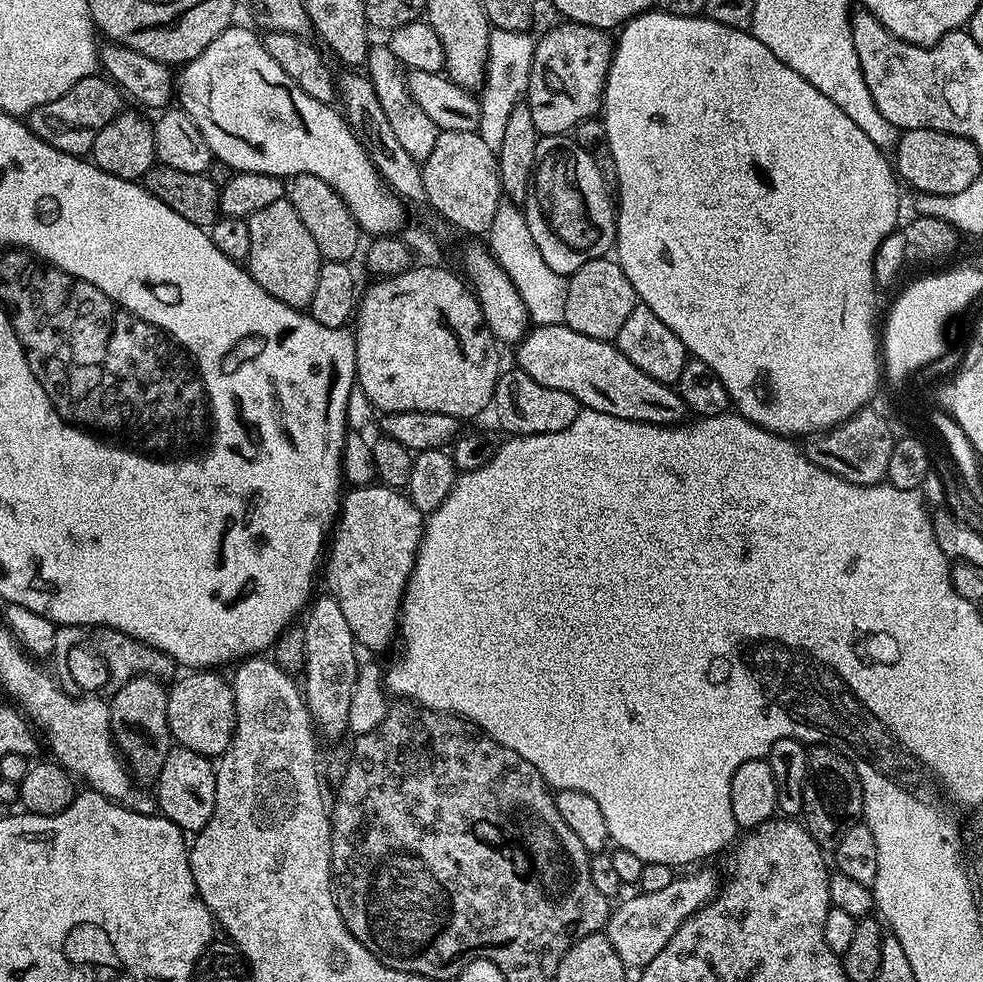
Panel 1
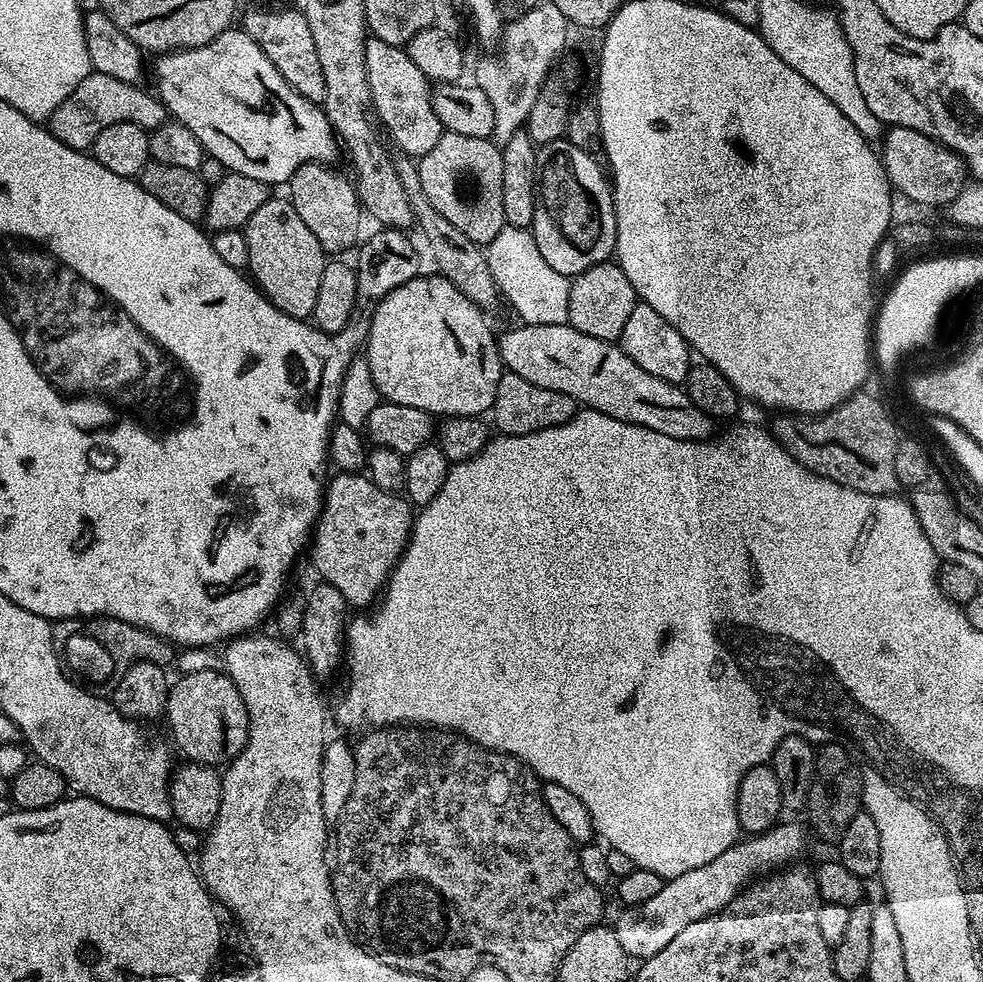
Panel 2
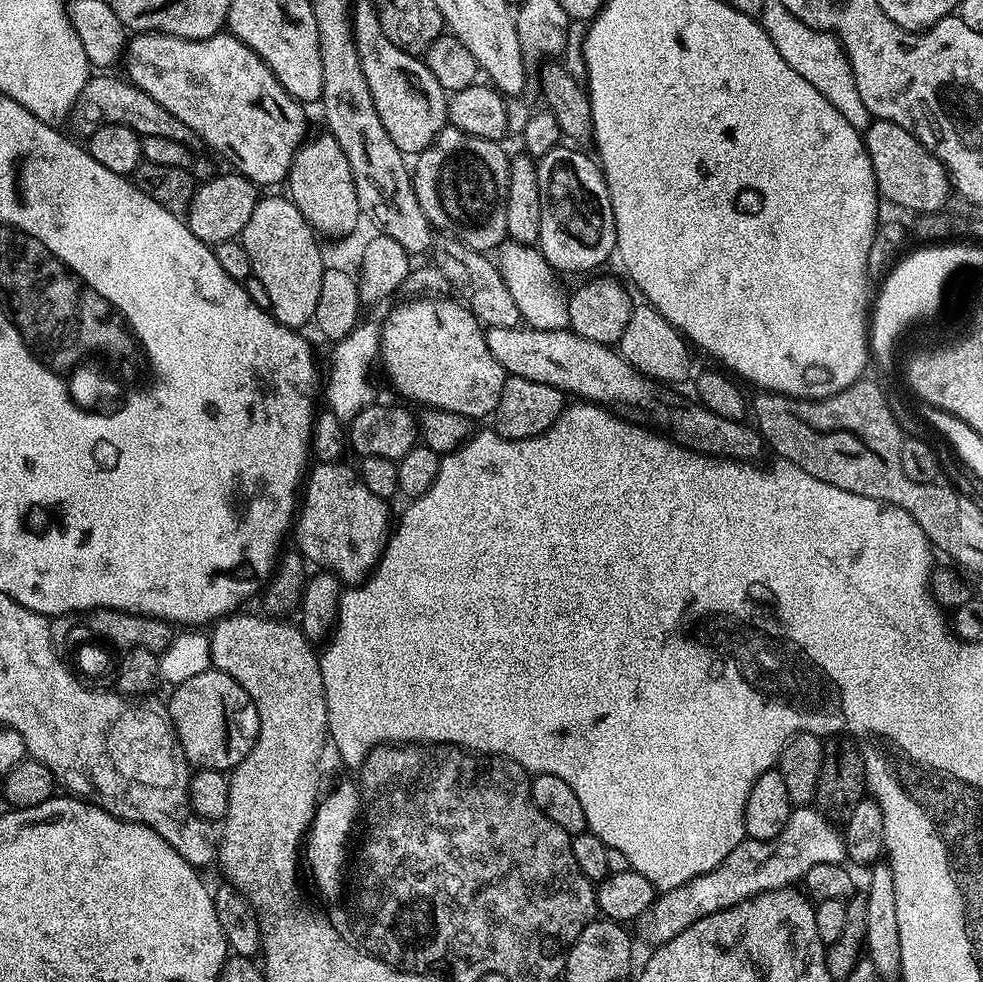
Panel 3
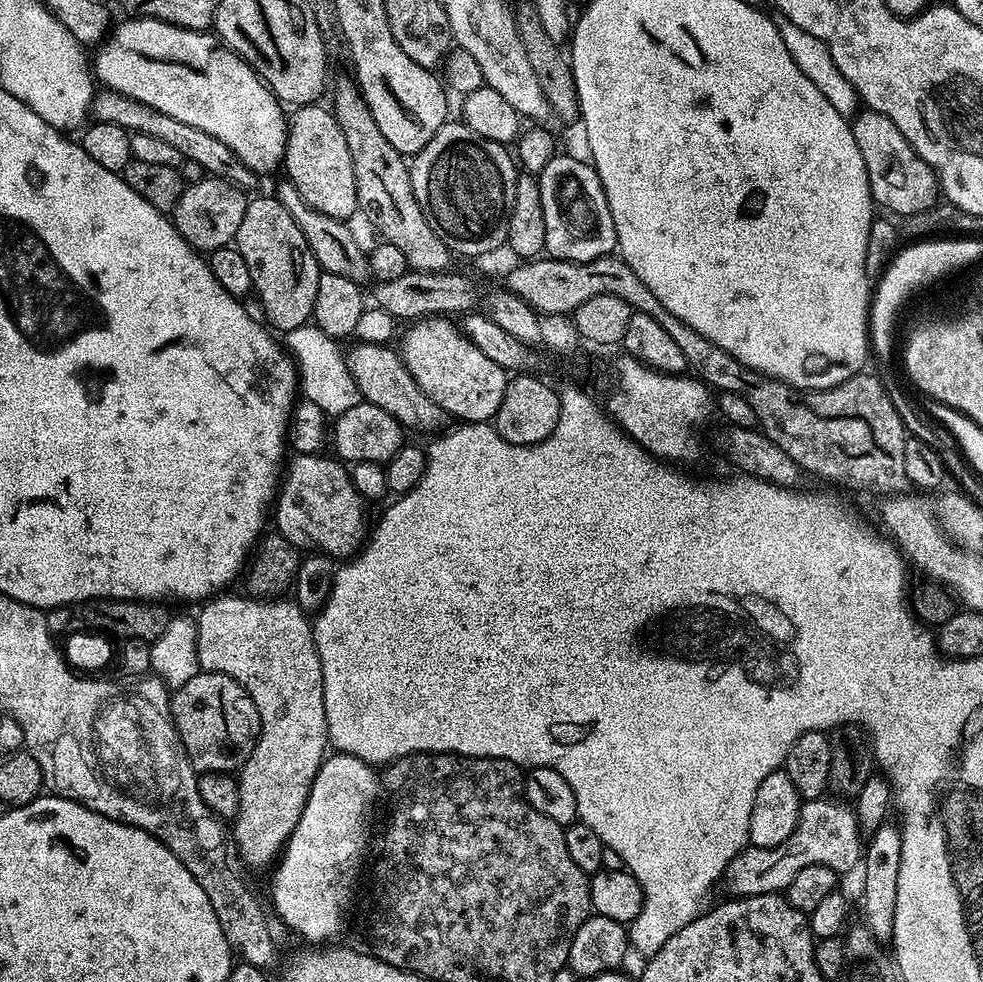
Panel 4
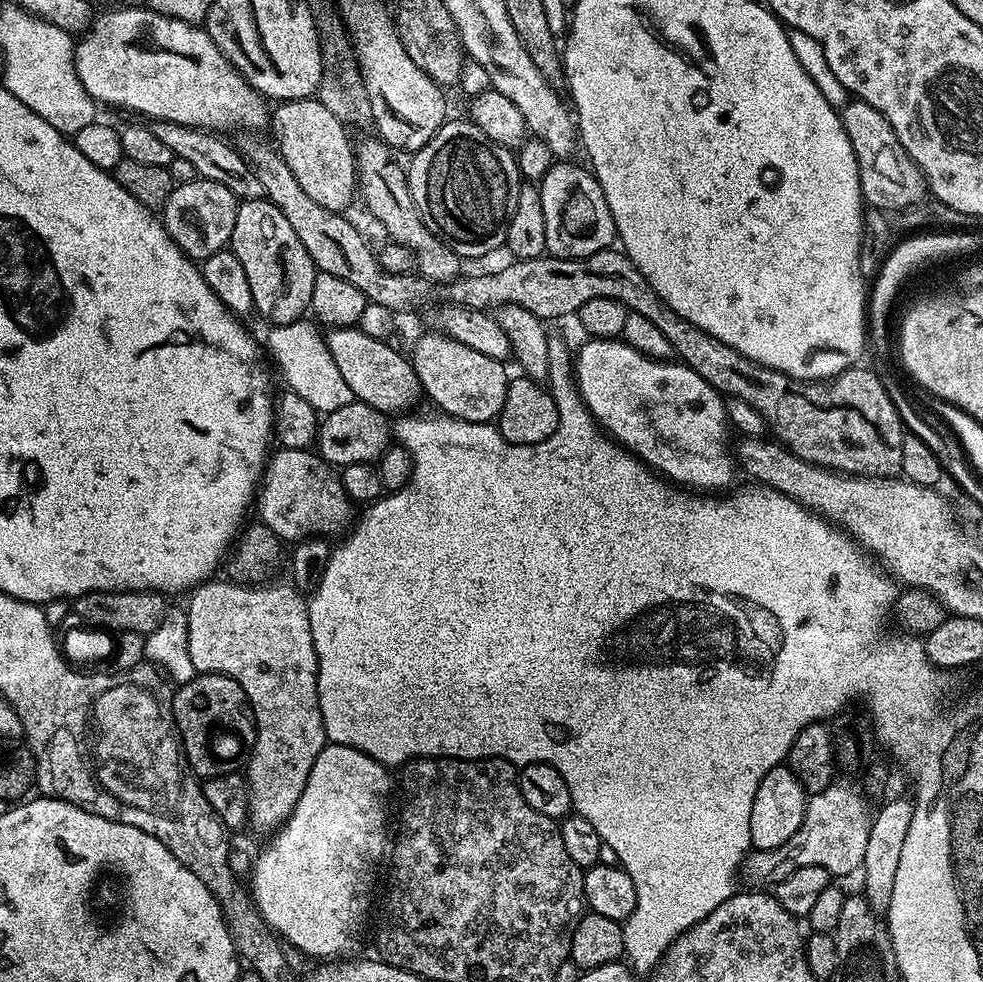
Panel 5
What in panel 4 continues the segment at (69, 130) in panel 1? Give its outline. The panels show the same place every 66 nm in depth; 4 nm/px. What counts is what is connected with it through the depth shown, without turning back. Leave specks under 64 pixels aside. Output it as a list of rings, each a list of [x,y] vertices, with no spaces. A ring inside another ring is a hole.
[[[100,90],[92,97],[91,115],[99,122],[110,122],[114,126],[122,126],[130,134],[141,132],[142,134],[154,134],[154,138],[174,146],[181,158],[190,162],[198,162],[202,170],[212,178],[230,182],[238,189],[249,190],[258,180],[257,173],[248,169],[244,163],[226,146],[226,142],[218,142],[214,134],[206,134],[206,130],[198,130],[198,126],[189,126],[186,122],[178,122],[178,118],[170,118],[170,114],[162,114],[138,102],[134,98],[126,98],[117,92]]]

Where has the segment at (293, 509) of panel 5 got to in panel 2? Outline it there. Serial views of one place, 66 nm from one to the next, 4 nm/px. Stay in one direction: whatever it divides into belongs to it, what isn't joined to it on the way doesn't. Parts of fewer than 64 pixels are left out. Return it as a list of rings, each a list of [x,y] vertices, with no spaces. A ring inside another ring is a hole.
[[[337,471],[335,475],[333,480],[331,477],[327,481],[324,489],[324,505],[320,507],[316,527],[312,529],[310,537],[312,564],[320,575],[317,577],[323,583],[335,586],[353,609],[364,610],[373,605],[383,593],[384,585],[388,583],[388,575],[404,552],[404,545],[412,534],[414,508],[403,495],[378,490],[378,486],[374,486],[367,475],[360,472]]]

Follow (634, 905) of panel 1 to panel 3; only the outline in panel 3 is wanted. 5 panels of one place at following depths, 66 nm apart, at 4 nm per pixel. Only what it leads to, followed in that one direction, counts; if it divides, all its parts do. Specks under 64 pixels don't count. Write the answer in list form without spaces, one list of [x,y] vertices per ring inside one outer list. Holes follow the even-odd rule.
[[[793,807],[786,826],[782,826],[782,830],[774,839],[750,840],[745,838],[738,846],[734,846],[734,850],[730,850],[730,854],[726,854],[726,858],[722,858],[722,862],[718,862],[718,866],[714,866],[714,870],[696,876],[690,882],[672,888],[669,892],[660,892],[656,897],[656,901],[635,920],[634,928],[640,931],[642,939],[649,940],[652,946],[659,946],[670,942],[675,936],[682,934],[682,930],[686,930],[704,916],[721,912],[735,904],[741,904],[742,901],[749,900],[752,896],[757,896],[762,892],[787,888],[803,881],[806,870],[810,870],[810,866],[819,866],[821,862],[844,864],[846,860],[844,837],[841,829],[837,825],[835,828],[832,824],[835,823],[815,807]]]

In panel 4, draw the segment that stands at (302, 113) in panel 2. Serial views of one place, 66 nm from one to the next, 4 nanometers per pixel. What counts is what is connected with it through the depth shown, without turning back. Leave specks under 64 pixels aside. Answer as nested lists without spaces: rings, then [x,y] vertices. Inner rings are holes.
[[[149,16],[128,19],[132,20],[122,21],[117,28],[115,25],[95,49],[94,76],[99,83],[100,80],[104,83],[101,85],[107,91],[134,98],[162,114],[170,114],[170,118],[178,118],[178,122],[186,122],[189,126],[198,126],[198,130],[206,130],[206,134],[214,134],[218,142],[226,142],[226,146],[230,146],[236,157],[254,173],[272,172],[281,167],[288,141],[285,105],[276,99],[268,85],[241,56],[204,30],[195,32],[179,28]]]

